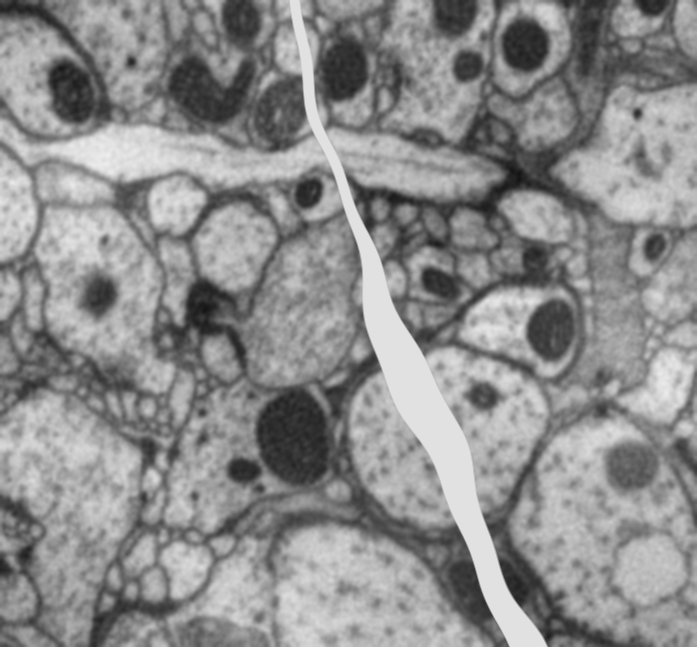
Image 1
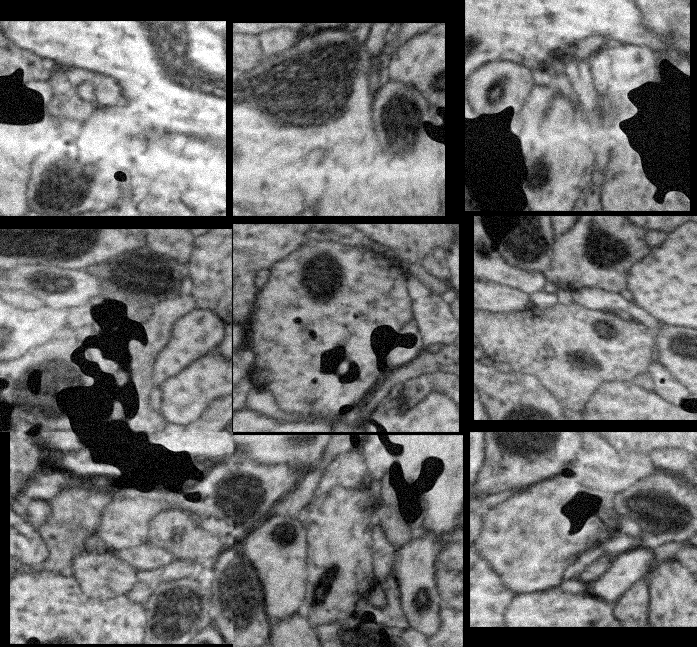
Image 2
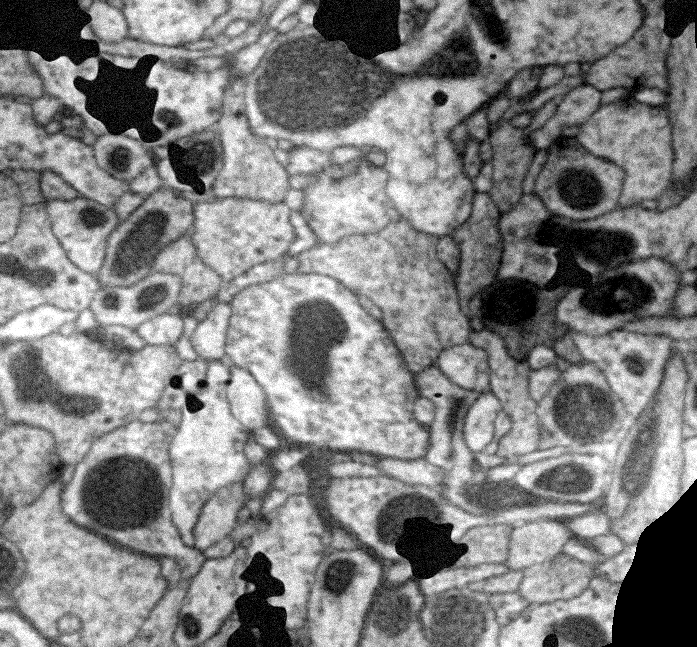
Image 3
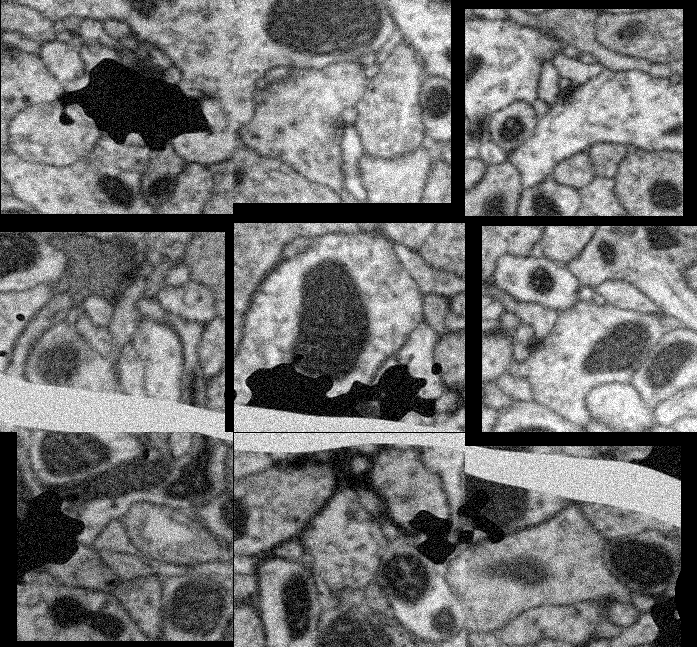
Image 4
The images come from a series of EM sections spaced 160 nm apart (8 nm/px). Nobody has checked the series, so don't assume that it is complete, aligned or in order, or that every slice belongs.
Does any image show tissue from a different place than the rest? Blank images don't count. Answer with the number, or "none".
1

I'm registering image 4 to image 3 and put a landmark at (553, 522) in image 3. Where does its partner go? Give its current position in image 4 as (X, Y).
(91, 506)

